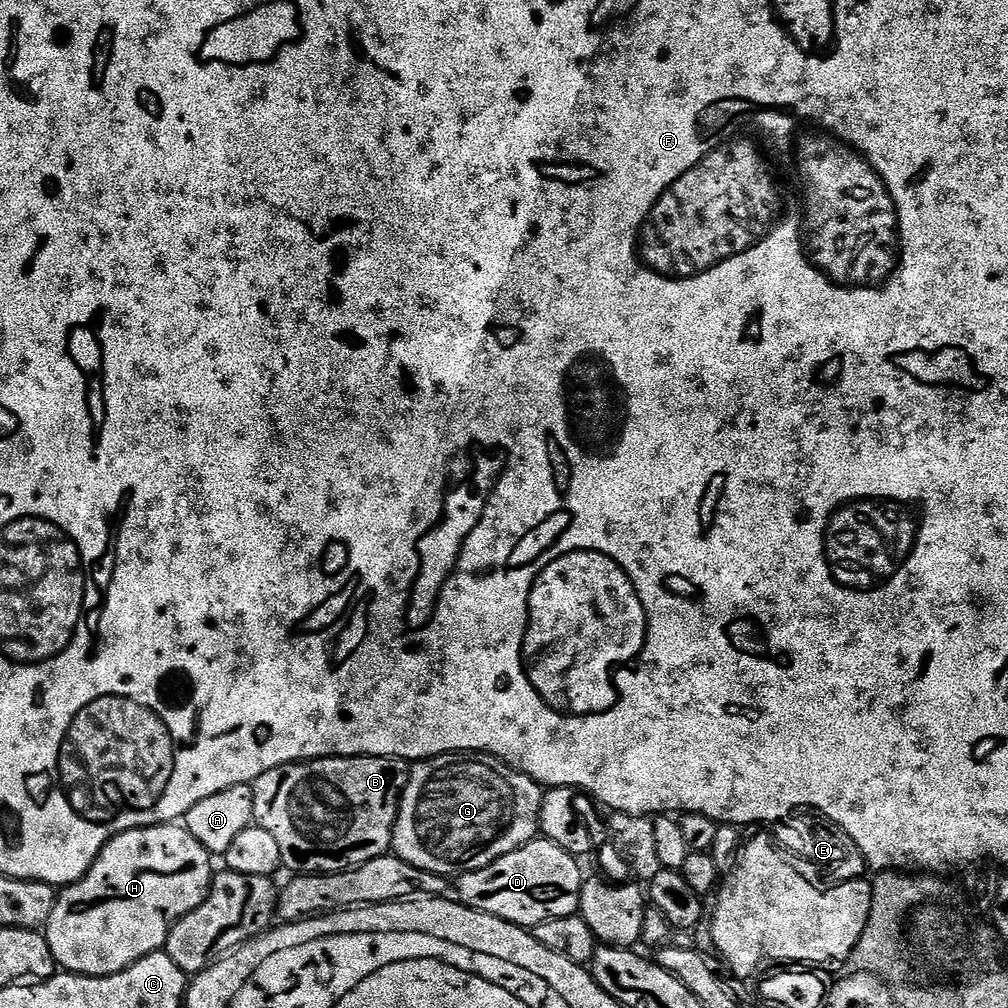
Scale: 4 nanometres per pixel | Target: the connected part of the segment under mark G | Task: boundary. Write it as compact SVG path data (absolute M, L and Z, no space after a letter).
M449 754L413 763L408 785L400 795L400 811L396 813L396 825L392 828L391 851L401 860L410 862L410 866L432 872L435 876L452 878L461 872L477 872L490 866L490 862L537 839L541 795L541 785L495 758Z

